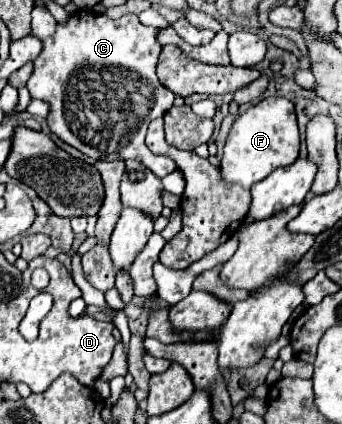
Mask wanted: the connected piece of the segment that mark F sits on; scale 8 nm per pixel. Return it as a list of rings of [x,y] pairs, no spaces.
[[[270,97],[264,103],[266,111],[260,111],[260,103],[250,107],[242,117],[238,117],[230,129],[224,145],[224,155],[220,161],[220,173],[224,183],[240,185],[250,189],[254,183],[270,175],[278,167],[292,165],[298,159],[300,133],[296,123],[294,105],[284,97]]]

